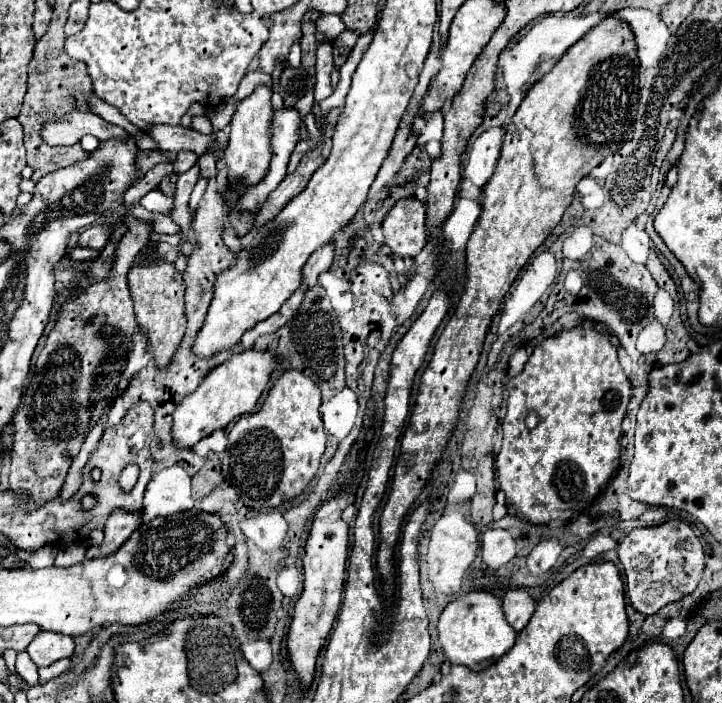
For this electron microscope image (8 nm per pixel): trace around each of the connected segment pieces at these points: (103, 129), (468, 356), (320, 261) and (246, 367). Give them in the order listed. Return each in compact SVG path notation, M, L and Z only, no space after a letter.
M74 111L62 121L50 121L42 129L42 137L48 145L74 145L84 135L94 135L100 141L108 139L136 139L126 129L106 123L100 115L94 113L78 113Z
M606 15L598 25L594 25L568 53L546 73L534 87L528 91L524 101L520 103L518 111L512 117L508 133L504 137L504 145L500 151L500 159L496 165L494 175L484 185L484 201L482 201L482 215L474 225L474 231L466 245L466 287L464 295L458 301L458 307L450 321L446 323L442 335L436 341L434 355L422 373L420 389L416 397L416 405L410 417L410 423L404 431L400 443L400 455L394 469L392 489L388 503L380 517L380 549L378 549L378 571L384 577L384 593L392 593L394 589L394 565L392 565L392 551L398 541L398 533L404 521L406 511L414 503L416 495L424 487L430 471L434 469L436 461L440 459L442 449L446 447L448 435L456 421L466 383L478 363L478 355L482 351L484 335L492 321L492 315L498 311L502 297L506 295L508 287L526 265L528 257L544 243L548 233L560 223L564 211L572 201L572 193L576 183L586 177L602 159L614 153L620 145L620 137L630 129L636 117L636 89L638 89L638 55L636 55L636 39L634 31L626 21L616 15Z
M332 243L314 251L302 269L302 285L308 285L308 289L312 289L318 283L318 275L330 269L332 259L334 259L334 245Z
M248 349L232 355L226 363L212 369L194 393L182 399L174 411L172 437L178 447L194 447L200 439L208 437L216 429L226 427L232 419L252 413L262 391L266 389L272 371L278 367L282 357L272 355L268 349Z

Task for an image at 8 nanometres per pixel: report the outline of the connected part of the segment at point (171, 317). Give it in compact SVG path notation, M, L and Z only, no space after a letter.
M162 261L156 265L136 265L128 273L128 287L134 301L136 321L140 331L148 339L148 353L152 353L158 367L166 367L172 363L176 349L184 337L186 317L184 317L184 279L174 269L172 263Z

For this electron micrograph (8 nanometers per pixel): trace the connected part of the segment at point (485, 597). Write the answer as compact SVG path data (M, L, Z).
M470 591L448 603L438 619L436 631L444 657L452 665L464 665L472 671L486 671L516 641L516 631L510 625L506 625L502 601L486 591Z

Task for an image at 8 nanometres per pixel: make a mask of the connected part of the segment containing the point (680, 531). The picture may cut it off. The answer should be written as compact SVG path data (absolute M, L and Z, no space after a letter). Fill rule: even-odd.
M668 521L656 527L630 531L618 545L618 559L626 573L626 589L636 611L652 615L668 603L690 595L704 573L704 549L684 521Z

